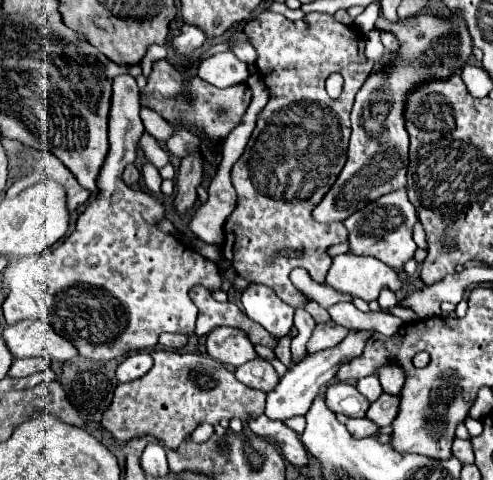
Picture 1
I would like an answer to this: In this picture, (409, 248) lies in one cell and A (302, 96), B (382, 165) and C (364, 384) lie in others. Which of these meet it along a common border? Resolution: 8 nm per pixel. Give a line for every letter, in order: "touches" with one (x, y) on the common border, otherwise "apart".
A: touches (347, 231)
B: touches (372, 201)
C: apart

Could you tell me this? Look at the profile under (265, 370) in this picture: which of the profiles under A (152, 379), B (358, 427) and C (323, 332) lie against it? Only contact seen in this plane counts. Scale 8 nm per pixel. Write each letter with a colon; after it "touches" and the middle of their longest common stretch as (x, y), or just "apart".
A: touches (247, 385)
B: apart
C: apart

